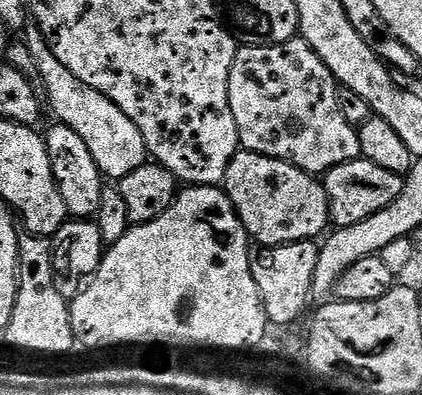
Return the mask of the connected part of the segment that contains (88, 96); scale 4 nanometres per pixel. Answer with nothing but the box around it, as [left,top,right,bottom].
[23,21,147,181]

